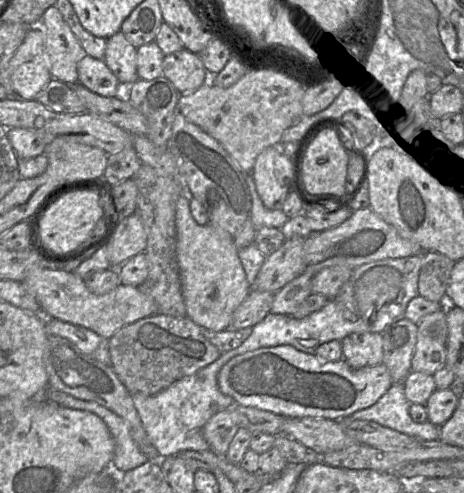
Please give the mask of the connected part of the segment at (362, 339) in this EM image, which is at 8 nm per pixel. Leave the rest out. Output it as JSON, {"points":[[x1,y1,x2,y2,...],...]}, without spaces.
{"points":[[379,332,351,333,341,340,343,360,354,369,382,363,383,338]]}

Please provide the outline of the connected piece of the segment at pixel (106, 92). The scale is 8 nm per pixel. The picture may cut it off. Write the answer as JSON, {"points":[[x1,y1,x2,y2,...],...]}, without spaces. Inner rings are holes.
{"points":[[86,55,78,65,78,83,104,97,121,96,125,87,108,68,103,59]]}

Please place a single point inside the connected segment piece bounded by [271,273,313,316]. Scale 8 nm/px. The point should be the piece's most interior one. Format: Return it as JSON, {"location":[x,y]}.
{"location":[286,300]}

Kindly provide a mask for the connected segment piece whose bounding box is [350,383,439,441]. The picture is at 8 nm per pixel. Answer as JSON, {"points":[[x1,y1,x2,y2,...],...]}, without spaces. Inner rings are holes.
{"points":[[403,383,392,386,372,406,353,413,354,420,372,421,416,439,439,439,439,427,426,421,416,423,409,414,410,402,404,394]]}

